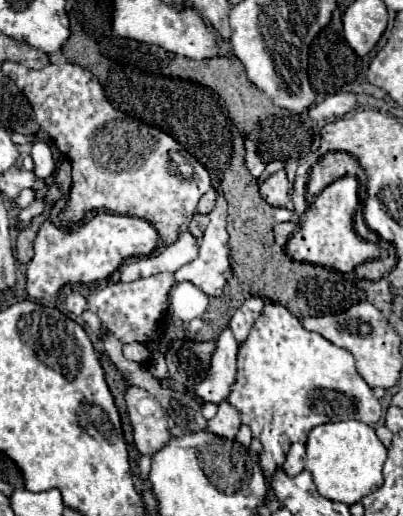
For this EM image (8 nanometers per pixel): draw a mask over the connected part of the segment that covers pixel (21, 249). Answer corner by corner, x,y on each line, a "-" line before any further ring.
36,216
36,218
32,218
32,222
30,222
30,226
26,230
20,230
20,234
16,238
16,258
18,258
18,262
28,264
32,260
32,256
34,256
32,242
34,242
34,236
36,236
42,220
44,220
42,216
40,218

